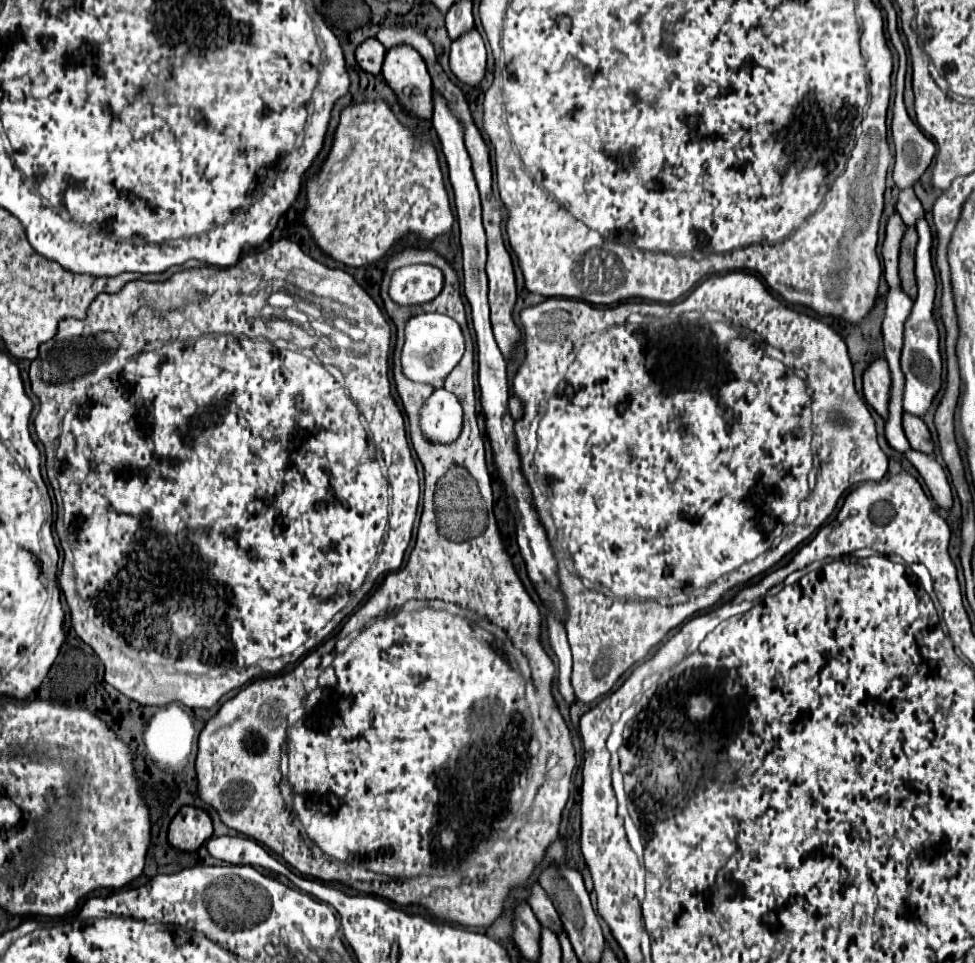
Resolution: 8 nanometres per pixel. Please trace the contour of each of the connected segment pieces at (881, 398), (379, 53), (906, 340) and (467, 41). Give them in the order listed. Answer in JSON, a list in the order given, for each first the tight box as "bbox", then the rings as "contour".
[{"bbox":[863,356,889,416],"contour":[[[883,356],[871,360],[863,372],[863,394],[865,400],[877,410],[879,416],[887,416],[887,390],[889,390],[889,366]]]},{"bbox":[355,38,385,74],"contour":[[[367,38],[365,42],[361,42],[355,50],[355,58],[359,62],[359,66],[365,72],[371,74],[379,74],[381,72],[381,64],[385,58],[385,48],[381,42],[377,42],[377,38]]]},{"bbox":[901,218,941,416],"contour":[[[925,218],[917,220],[919,242],[915,248],[915,280],[917,280],[917,298],[913,300],[913,310],[905,322],[903,334],[903,352],[901,352],[901,370],[905,376],[903,390],[903,408],[911,414],[923,416],[931,406],[935,392],[941,388],[941,354],[939,354],[939,330],[933,318],[933,298],[935,298],[935,274],[931,266],[931,228]]]},{"bbox":[449,28,487,86],"contour":[[[471,28],[465,34],[461,34],[457,40],[453,40],[449,64],[453,74],[469,86],[475,86],[483,80],[487,56],[485,56],[483,38],[477,32],[477,28]]]}]

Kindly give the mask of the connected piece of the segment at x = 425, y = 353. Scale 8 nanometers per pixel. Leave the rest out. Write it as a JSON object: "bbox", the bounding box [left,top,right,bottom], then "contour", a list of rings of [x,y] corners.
{"bbox":[401,314,465,364],"contour":[[[419,314],[407,322],[401,364],[461,360],[463,350],[465,340],[453,318],[443,314]]]}

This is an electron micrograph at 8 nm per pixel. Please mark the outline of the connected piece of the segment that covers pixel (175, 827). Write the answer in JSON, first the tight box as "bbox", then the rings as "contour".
{"bbox":[169,806,213,850],"contour":[[[181,806],[169,824],[169,844],[179,850],[197,850],[213,834],[211,816],[195,806]]]}

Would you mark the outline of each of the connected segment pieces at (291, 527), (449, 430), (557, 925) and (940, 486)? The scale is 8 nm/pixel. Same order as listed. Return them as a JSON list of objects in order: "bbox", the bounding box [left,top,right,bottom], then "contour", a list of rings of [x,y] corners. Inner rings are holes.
[{"bbox":[29,240,421,708],"contour":[[[291,240],[276,241],[269,248],[265,248],[265,250],[251,250],[247,254],[243,254],[239,258],[239,262],[235,266],[231,266],[231,268],[219,268],[219,266],[191,268],[175,273],[163,284],[151,284],[151,282],[143,282],[143,280],[133,280],[133,282],[125,284],[115,294],[99,294],[91,302],[91,306],[87,308],[87,318],[83,318],[83,320],[63,318],[63,322],[59,324],[57,334],[51,340],[47,340],[47,342],[43,342],[39,346],[39,356],[31,362],[31,370],[29,370],[31,390],[33,390],[33,394],[41,402],[39,414],[35,416],[33,424],[35,424],[37,438],[43,444],[47,444],[45,446],[45,454],[47,454],[46,468],[48,473],[55,469],[55,456],[51,454],[51,450],[53,450],[53,446],[59,444],[57,446],[57,480],[49,480],[49,482],[55,492],[57,503],[62,501],[62,497],[59,497],[59,486],[61,486],[61,496],[63,496],[63,506],[65,506],[65,528],[67,528],[69,540],[71,540],[71,549],[68,549],[67,542],[64,545],[66,559],[58,577],[59,586],[61,586],[61,590],[63,590],[63,594],[67,598],[69,610],[71,610],[71,626],[77,632],[77,636],[85,644],[89,644],[95,650],[95,654],[101,658],[101,662],[105,666],[105,682],[107,684],[111,684],[115,690],[119,690],[129,700],[133,700],[133,702],[137,702],[141,706],[147,706],[147,704],[149,706],[165,706],[165,704],[171,704],[171,702],[181,702],[181,704],[185,704],[189,708],[213,708],[221,700],[221,696],[225,696],[227,692],[231,692],[235,688],[243,688],[247,682],[257,680],[261,676],[275,676],[275,674],[282,672],[288,664],[295,664],[297,660],[301,660],[309,650],[313,650],[317,644],[321,644],[333,632],[333,628],[349,612],[353,612],[355,606],[359,606],[362,603],[382,576],[400,569],[405,556],[405,550],[407,550],[409,540],[411,540],[411,532],[413,532],[413,524],[415,524],[415,512],[417,512],[417,502],[420,500],[421,488],[417,466],[415,466],[415,460],[411,456],[411,448],[409,448],[407,434],[405,434],[405,420],[403,420],[401,408],[397,406],[397,402],[395,402],[395,398],[391,394],[391,384],[389,384],[389,350],[391,350],[391,326],[389,326],[387,318],[383,316],[383,312],[379,310],[379,306],[375,304],[375,300],[353,280],[351,274],[347,274],[341,268],[327,268],[327,266],[315,262],[313,258],[303,254],[303,250],[299,248],[299,245],[291,242]],[[276,340],[285,341],[287,348],[277,350],[277,347],[274,345]],[[47,434],[53,434],[53,440],[57,438],[57,444],[49,444],[47,442]],[[71,550],[73,550],[73,556],[75,556],[73,566],[70,566],[69,560]]]},{"bbox":[421,394,461,442],"contour":[[[433,394],[421,410],[421,430],[433,442],[453,442],[461,430],[461,404],[453,394]]]},{"bbox":[527,884,561,932],"contour":[[[533,884],[531,890],[529,890],[529,898],[527,898],[529,906],[533,908],[537,920],[541,922],[541,926],[547,926],[555,932],[561,930],[561,920],[559,920],[559,914],[553,906],[553,902],[547,898],[545,890],[539,886],[539,884]]]},{"bbox":[905,448,953,510],"contour":[[[913,448],[905,452],[905,458],[917,468],[917,472],[925,480],[925,484],[927,484],[933,500],[939,504],[939,508],[945,508],[945,510],[951,508],[951,504],[953,504],[951,486],[949,486],[947,474],[941,468],[941,464],[933,456],[919,452],[919,450],[913,450]]]}]

